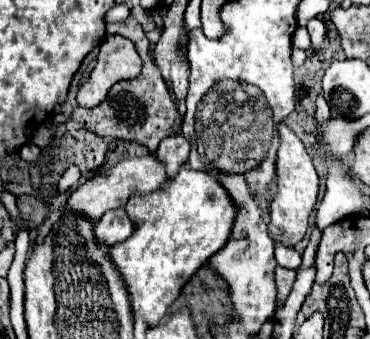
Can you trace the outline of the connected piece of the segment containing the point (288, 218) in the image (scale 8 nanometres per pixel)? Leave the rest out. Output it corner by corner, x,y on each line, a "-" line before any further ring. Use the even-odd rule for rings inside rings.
283,122
279,124
279,136
281,136
281,146
277,152
277,194
269,208
269,214
271,214
269,236
283,246
295,246
299,240
303,240
307,232
309,214
317,202
319,176
313,168
313,162
303,142

